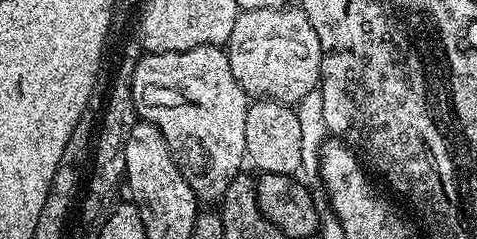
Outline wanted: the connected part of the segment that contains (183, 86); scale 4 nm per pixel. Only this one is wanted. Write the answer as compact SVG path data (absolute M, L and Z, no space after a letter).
M199 46L186 52L145 53L137 60L132 88L134 108L143 121L153 122L169 140L189 138L200 145L201 152L208 157L208 163L204 170L189 173L187 180L201 203L219 203L230 180L241 173L243 166L240 165L246 162L246 112L250 105L249 95L244 93L238 80L234 80L234 72L230 72L227 53L219 46Z

